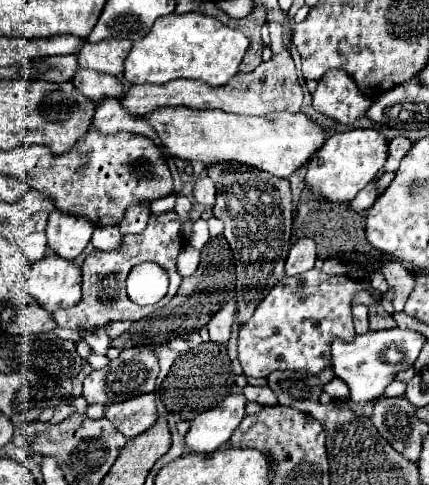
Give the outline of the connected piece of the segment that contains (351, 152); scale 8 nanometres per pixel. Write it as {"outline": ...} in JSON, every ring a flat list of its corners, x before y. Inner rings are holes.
{"outline":[[348,130,334,134,324,142,324,146,310,158,308,170,306,170,306,188,316,194,322,202,350,202,356,198,356,194,374,180,378,170,384,166,388,158,388,142,386,138,376,130]]}

